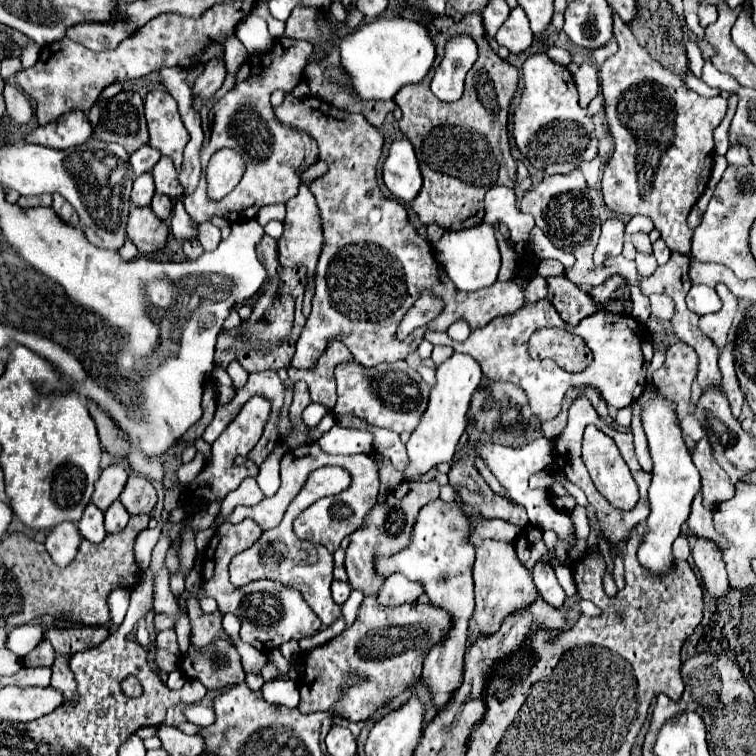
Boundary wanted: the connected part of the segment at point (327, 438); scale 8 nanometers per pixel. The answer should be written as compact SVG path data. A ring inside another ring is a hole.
M335 425L319 441L319 447L329 455L353 455L353 453L371 453L371 433L359 429L347 429Z

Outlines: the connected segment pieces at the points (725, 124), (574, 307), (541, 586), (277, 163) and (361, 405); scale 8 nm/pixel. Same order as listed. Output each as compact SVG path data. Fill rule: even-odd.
M729 95L727 115L721 121L721 125L715 129L715 153L717 155L725 155L725 151L729 149L729 123L735 115L735 109L737 109L737 95Z
M547 277L547 285L549 285L547 299L553 303L553 307L559 311L561 319L567 325L575 327L583 317L589 317L599 309L615 313L623 311L623 307L617 301L609 301L607 305L595 305L591 297L585 291L581 291L575 283L571 283L567 277Z
M539 561L539 565L535 565L535 569L533 569L533 581L535 581L535 587L539 589L541 597L549 605L553 605L553 607L561 607L563 605L563 601L565 601L567 595L565 595L565 591L559 585L553 567L547 561Z
M277 39L273 49L259 55L251 55L239 67L239 71L235 73L233 89L227 91L211 107L209 111L211 135L201 149L203 169L207 169L207 161L211 159L211 153L225 147L235 149L243 157L247 169L241 183L219 201L211 201L207 197L207 181L205 181L205 175L201 177L195 193L183 199L185 211L191 215L195 223L203 223L213 215L219 215L231 223L249 221L257 215L255 211L247 211L249 207L259 209L271 203L287 203L293 195L297 195L301 173L317 161L317 145L307 133L297 131L289 125L283 125L275 117L273 107L269 103L269 95L275 89L283 89L285 93L291 93L291 89L301 81L303 65L311 55L311 51L313 51L313 45L309 41Z
M347 361L347 365L339 365L339 369L335 369L335 379L339 397L333 409L335 413L351 413L369 421L371 425L385 427L395 433L413 431L427 407L429 385L407 361L383 363L373 369L365 369L357 361Z

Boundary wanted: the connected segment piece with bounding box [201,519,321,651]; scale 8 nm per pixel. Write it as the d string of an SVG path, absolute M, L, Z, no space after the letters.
M245 519L239 525L233 525L233 523L219 525L211 545L203 553L203 585L201 585L201 591L205 597L213 597L217 601L221 613L233 613L241 619L241 639L243 641L255 645L261 651L267 651L271 647L271 643L275 649L293 637L303 639L303 637L317 633L321 627L321 621L315 615L315 611L305 603L305 599L301 597L301 593L297 589L285 587L279 581L263 579L263 581L249 583L245 587L233 587L231 585L229 573L227 573L231 557L235 553L247 549L249 545L253 545L261 533L263 533L261 527L251 519Z

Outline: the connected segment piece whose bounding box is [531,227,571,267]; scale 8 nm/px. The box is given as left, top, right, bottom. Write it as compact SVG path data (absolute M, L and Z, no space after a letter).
M533 227L533 231L531 231L531 247L535 249L535 253L539 255L539 259L557 259L557 261L561 261L565 267L569 265L569 253L563 253L561 249L557 249L545 235L543 235L543 231L541 229L537 229L537 227Z

